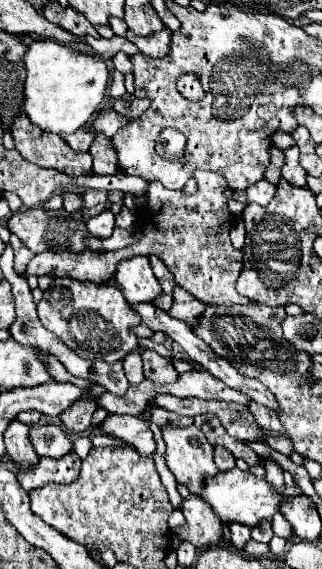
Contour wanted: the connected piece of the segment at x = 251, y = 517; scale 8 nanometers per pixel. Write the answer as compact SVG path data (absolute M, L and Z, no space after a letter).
M238 468L226 470L226 472L218 472L214 476L206 476L202 490L198 496L202 496L204 502L208 502L212 506L212 510L216 512L216 516L222 520L222 524L230 524L230 522L238 522L244 526L254 526L258 524L258 520L262 518L272 518L278 512L278 506L286 500L292 498L296 494L302 494L302 490L298 486L290 488L286 486L286 496L280 498L268 484L266 480L258 480L254 478L250 472L242 472Z

